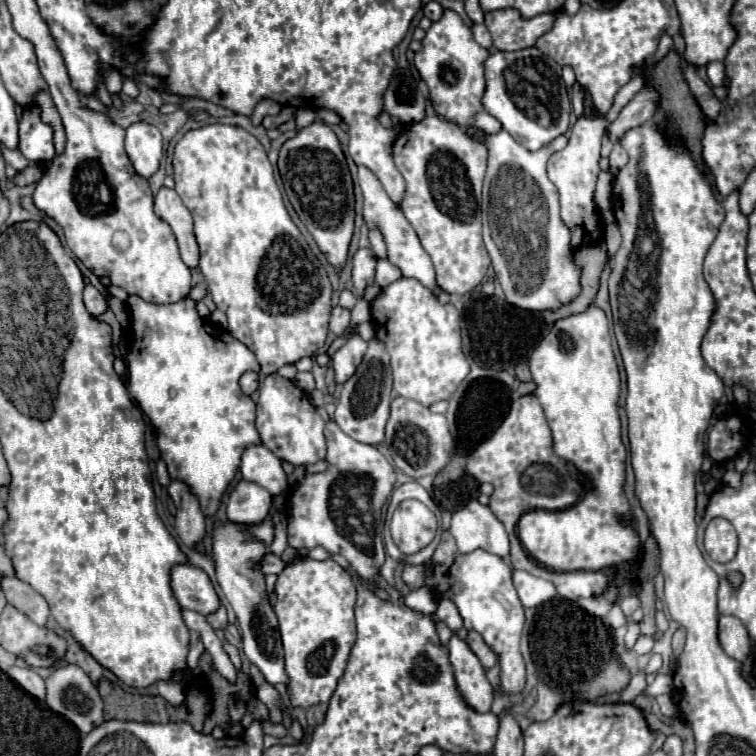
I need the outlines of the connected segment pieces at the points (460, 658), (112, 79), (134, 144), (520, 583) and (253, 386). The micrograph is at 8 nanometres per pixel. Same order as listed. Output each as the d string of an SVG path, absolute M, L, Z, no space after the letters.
M451 636L447 648L455 670L455 680L465 702L477 712L489 712L493 704L493 688L479 658L473 650L469 650L469 644L457 636Z
M105 72L103 74L103 82L107 86L107 90L111 94L119 94L121 92L121 82L123 82L123 76L119 72Z
M135 122L127 128L125 150L139 176L151 178L159 170L163 156L163 136L157 126L147 122Z
M513 570L513 586L525 608L535 608L557 594L555 586L549 580L537 578L523 570Z
M245 372L245 374L241 376L241 380L239 380L239 386L241 386L243 394L251 396L251 394L257 390L257 386L259 386L259 376L257 376L257 372Z

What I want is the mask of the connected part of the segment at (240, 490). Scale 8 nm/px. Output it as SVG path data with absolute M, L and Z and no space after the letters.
M239 480L239 484L229 492L227 518L231 522L259 524L265 520L271 500L271 494L263 486L249 480Z

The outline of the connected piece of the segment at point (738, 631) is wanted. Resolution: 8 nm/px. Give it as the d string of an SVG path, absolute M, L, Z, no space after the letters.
M721 616L719 618L719 638L727 644L727 654L739 662L745 662L751 650L751 640L739 618Z

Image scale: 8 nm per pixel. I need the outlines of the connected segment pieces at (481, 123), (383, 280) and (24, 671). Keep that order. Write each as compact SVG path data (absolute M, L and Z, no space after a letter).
M481 112L479 120L477 120L477 126L479 126L483 132L487 132L487 134L497 134L497 132L503 128L501 122L499 122L497 118L493 118L491 114L487 114L487 112Z
M377 260L377 276L375 276L375 282L383 288L387 286L389 282L395 282L397 278L401 278L401 270L397 266L393 266L389 260Z
M11 666L7 670L7 674L31 696L43 700L45 698L45 680L31 668L19 668L19 666Z

